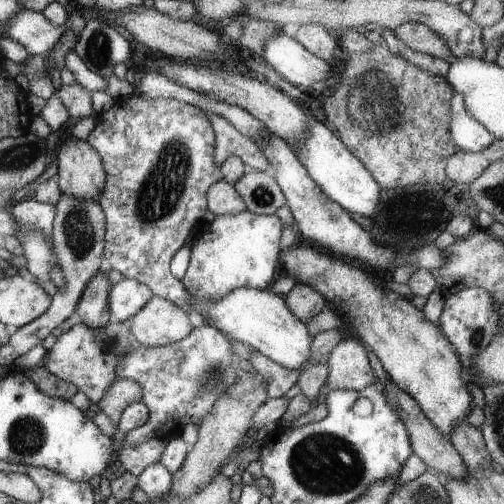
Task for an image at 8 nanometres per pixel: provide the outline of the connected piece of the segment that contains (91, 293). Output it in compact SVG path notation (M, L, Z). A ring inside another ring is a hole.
M100 271L81 295L78 302L77 314L82 324L86 324L92 330L102 330L112 318L108 308L108 292L112 284L106 278L106 271Z

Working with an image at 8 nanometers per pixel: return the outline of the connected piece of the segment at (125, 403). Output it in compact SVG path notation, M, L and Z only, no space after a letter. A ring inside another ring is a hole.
M118 379L113 386L100 398L98 406L106 414L114 426L121 421L125 410L142 399L142 387L132 380Z

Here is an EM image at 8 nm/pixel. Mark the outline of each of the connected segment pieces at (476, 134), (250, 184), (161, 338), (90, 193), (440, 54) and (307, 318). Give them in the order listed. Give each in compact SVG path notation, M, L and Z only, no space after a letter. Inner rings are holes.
M455 93L450 100L450 136L464 152L478 152L489 148L495 138L466 111L463 97Z
M250 172L233 186L253 214L275 215L286 204L284 194L270 172Z
M155 295L129 321L136 342L150 347L180 341L193 330L189 314L181 306Z
M68 138L56 160L61 193L98 202L106 186L105 164L98 152L86 141Z
M405 23L398 26L394 32L396 37L402 40L408 49L440 58L448 63L452 63L454 60L446 42L424 24Z
M300 282L292 286L284 300L290 312L306 326L327 307L325 299L312 286Z

